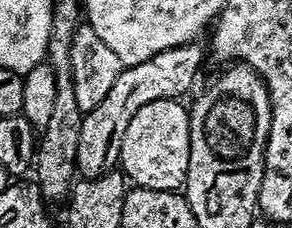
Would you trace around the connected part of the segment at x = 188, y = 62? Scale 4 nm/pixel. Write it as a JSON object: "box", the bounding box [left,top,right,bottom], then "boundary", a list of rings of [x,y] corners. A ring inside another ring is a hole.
{"box":[76,43,202,178],"boundary":[[[198,43],[172,47],[168,51],[160,51],[160,55],[152,55],[144,63],[127,65],[122,74],[112,83],[104,100],[96,103],[92,111],[82,118],[80,127],[80,145],[76,147],[76,169],[83,178],[99,177],[111,172],[119,164],[120,147],[126,142],[124,131],[128,131],[128,123],[144,103],[152,103],[156,99],[178,99],[194,85],[198,77],[198,68],[202,65],[202,49]]]}

